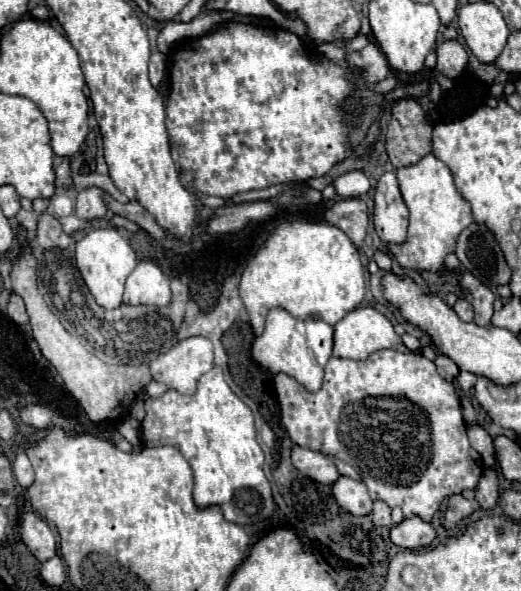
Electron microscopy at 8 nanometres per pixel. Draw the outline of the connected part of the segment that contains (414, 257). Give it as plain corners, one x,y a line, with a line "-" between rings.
432,154
424,156
418,164
398,168
396,176
402,198
410,210
410,226
406,242
386,244
386,250
406,270
438,272
444,264
444,258
456,250
456,238
460,232
472,224
470,202
460,196
446,164
442,164

